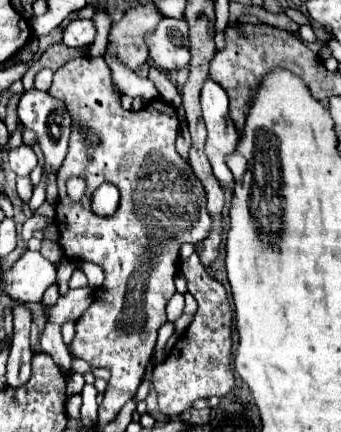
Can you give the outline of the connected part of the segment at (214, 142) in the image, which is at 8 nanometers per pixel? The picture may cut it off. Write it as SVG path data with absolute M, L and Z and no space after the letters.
M206 80L202 88L202 114L208 128L206 156L220 186L226 188L234 182L232 172L226 166L226 156L234 152L238 132L228 116L228 96L214 80Z

